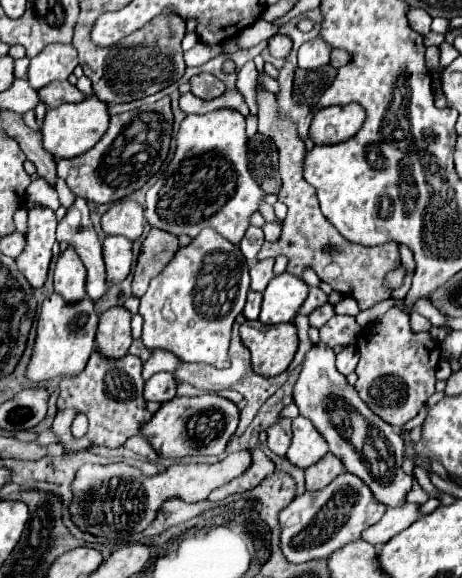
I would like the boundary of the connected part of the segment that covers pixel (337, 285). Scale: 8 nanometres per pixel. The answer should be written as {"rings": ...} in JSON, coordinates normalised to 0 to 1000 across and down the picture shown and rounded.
{"rings":[[[552,149],[552,171],[558,182],[558,225],[576,235],[584,235],[593,242],[593,249],[602,253],[606,263],[606,308],[610,308],[610,329],[602,336],[602,346],[615,349],[623,356],[623,370],[615,381],[615,394],[610,394],[610,408],[602,419],[571,419],[558,450],[567,446],[597,446],[597,443],[619,443],[623,446],[623,460],[619,471],[628,471],[632,478],[649,478],[658,460],[675,460],[688,474],[693,484],[710,488],[723,502],[732,502],[745,512],[762,512],[775,519],[779,536],[797,536],[810,526],[818,526],[823,519],[840,516],[844,509],[827,509],[827,474],[835,474],[835,467],[844,467],[844,460],[853,460],[853,453],[861,453],[866,439],[861,439],[861,422],[857,419],[835,419],[835,422],[818,422],[818,426],[784,426],[784,422],[766,422],[749,412],[740,412],[740,405],[732,405],[732,398],[723,398],[723,391],[701,377],[701,370],[693,367],[688,356],[688,343],[684,343],[684,329],[680,322],[671,322],[658,308],[658,273],[662,273],[662,256],[658,246],[645,239],[636,215],[628,208],[602,208],[602,182],[597,180],[595,164],[576,154],[558,154]]]}

